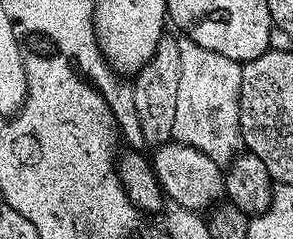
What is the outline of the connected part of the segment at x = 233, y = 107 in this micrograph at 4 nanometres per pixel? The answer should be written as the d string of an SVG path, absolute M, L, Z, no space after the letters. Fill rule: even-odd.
M177 37L179 47L179 91L175 95L175 127L172 140L181 142L197 151L203 151L211 159L220 163L228 163L237 156L242 148L241 128L239 127L239 95L241 94L242 62L227 59L227 55L219 55L219 51L207 51L207 47L199 47L190 37Z

